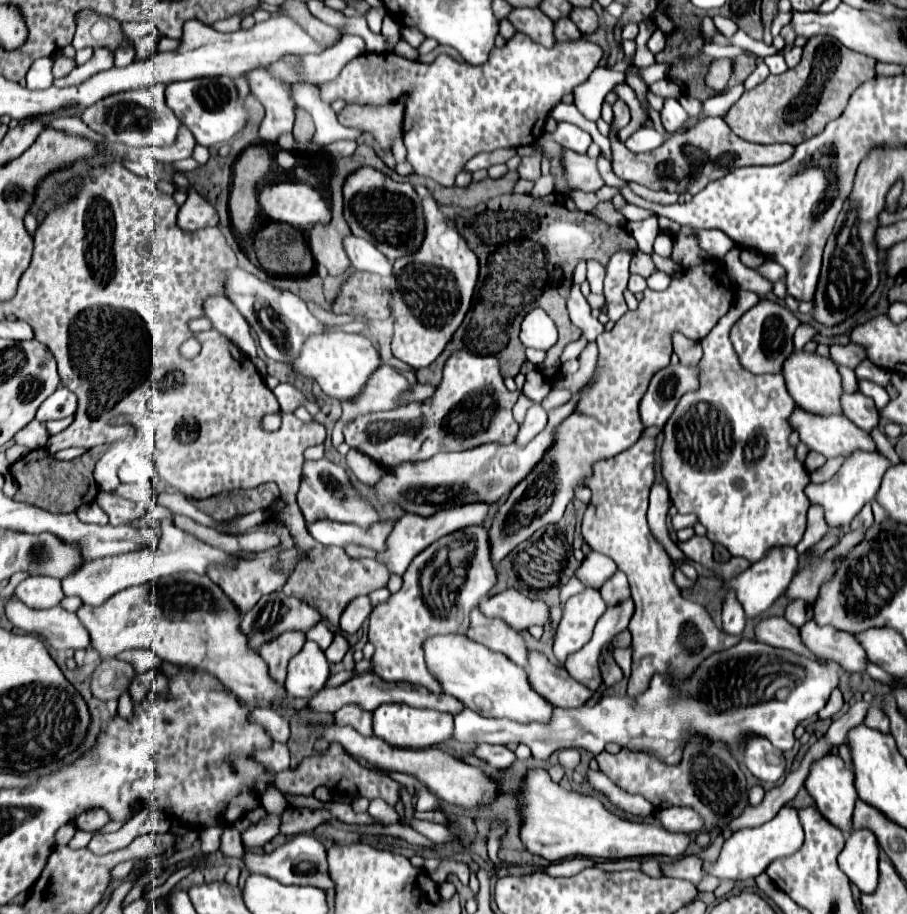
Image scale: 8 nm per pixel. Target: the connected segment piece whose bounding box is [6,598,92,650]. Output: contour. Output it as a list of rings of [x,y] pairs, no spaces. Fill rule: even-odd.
[[[14,598],[6,604],[6,616],[16,628],[40,636],[54,650],[92,650],[90,634],[78,616],[66,612],[62,606],[34,610]]]

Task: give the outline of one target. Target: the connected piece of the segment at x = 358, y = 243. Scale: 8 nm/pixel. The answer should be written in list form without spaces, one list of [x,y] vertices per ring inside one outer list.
[[[350,236],[350,238],[346,238],[344,246],[346,246],[346,254],[348,254],[354,270],[372,272],[382,278],[392,276],[392,262],[380,250],[370,246],[370,242]]]

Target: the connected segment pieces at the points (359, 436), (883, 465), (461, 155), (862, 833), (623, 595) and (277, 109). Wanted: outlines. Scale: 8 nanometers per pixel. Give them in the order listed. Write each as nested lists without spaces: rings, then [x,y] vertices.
[[[454,352],[444,364],[444,378],[438,386],[436,394],[424,402],[412,402],[404,408],[388,410],[388,412],[372,412],[356,416],[348,426],[344,426],[344,440],[350,448],[370,456],[386,470],[396,468],[404,462],[422,462],[440,452],[462,452],[476,448],[480,444],[498,442],[510,444],[518,434],[518,422],[512,416],[512,406],[516,404],[520,392],[510,392],[504,386],[504,378],[500,374],[500,362],[494,355],[476,354],[476,352]]]
[[[866,452],[852,454],[842,464],[842,468],[838,470],[838,474],[832,480],[828,480],[824,484],[810,484],[806,488],[806,496],[812,504],[818,504],[824,508],[824,520],[830,530],[844,530],[850,526],[852,518],[862,510],[862,506],[876,498],[882,476],[888,470],[888,466],[890,466],[890,462],[880,452],[878,454],[866,454]]]
[[[516,34],[506,42],[504,48],[494,48],[494,54],[482,66],[458,62],[446,54],[438,56],[432,64],[412,62],[400,58],[398,54],[364,54],[354,58],[334,82],[320,86],[320,92],[322,100],[326,102],[334,102],[340,96],[346,100],[346,104],[388,104],[388,100],[398,100],[404,96],[406,160],[412,164],[414,174],[432,178],[442,186],[454,186],[456,174],[476,154],[534,144],[542,136],[542,122],[546,122],[550,110],[562,100],[564,94],[570,94],[576,86],[590,78],[602,60],[602,54],[604,50],[600,46],[584,38],[582,42],[556,42],[554,48],[544,48],[542,44],[526,38],[526,34]]]
[[[854,830],[846,838],[838,866],[862,894],[874,894],[878,888],[878,842],[874,834],[870,830]]]
[[[616,572],[602,588],[600,588],[600,594],[604,598],[604,602],[608,606],[614,606],[622,600],[626,600],[630,596],[630,586],[628,586],[628,580],[626,580],[626,574],[622,572]]]
[[[254,70],[254,74],[246,74],[250,80],[250,90],[252,94],[262,102],[262,106],[266,108],[266,118],[262,120],[260,126],[260,138],[264,142],[276,142],[276,138],[282,132],[292,132],[294,120],[296,120],[296,102],[292,98],[292,86],[286,84],[284,80],[276,78],[274,74],[270,74],[268,70]]]

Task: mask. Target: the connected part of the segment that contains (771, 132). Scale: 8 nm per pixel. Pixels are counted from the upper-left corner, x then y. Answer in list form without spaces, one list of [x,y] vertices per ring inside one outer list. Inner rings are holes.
[[[812,36],[804,46],[798,68],[780,76],[768,76],[762,84],[746,90],[724,114],[724,122],[742,140],[756,144],[792,144],[818,134],[830,120],[836,120],[852,92],[876,76],[876,60],[858,54],[830,36]]]

